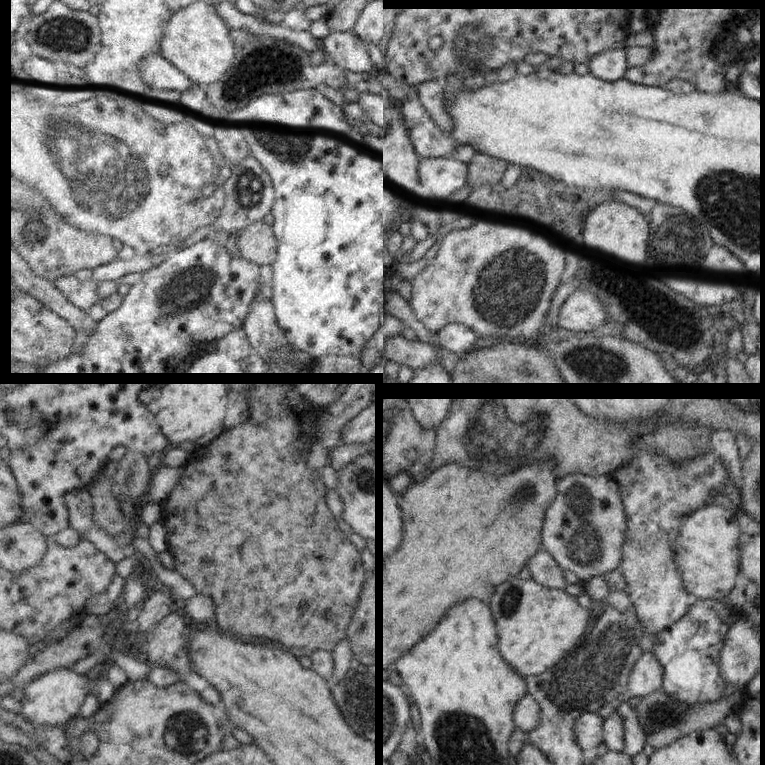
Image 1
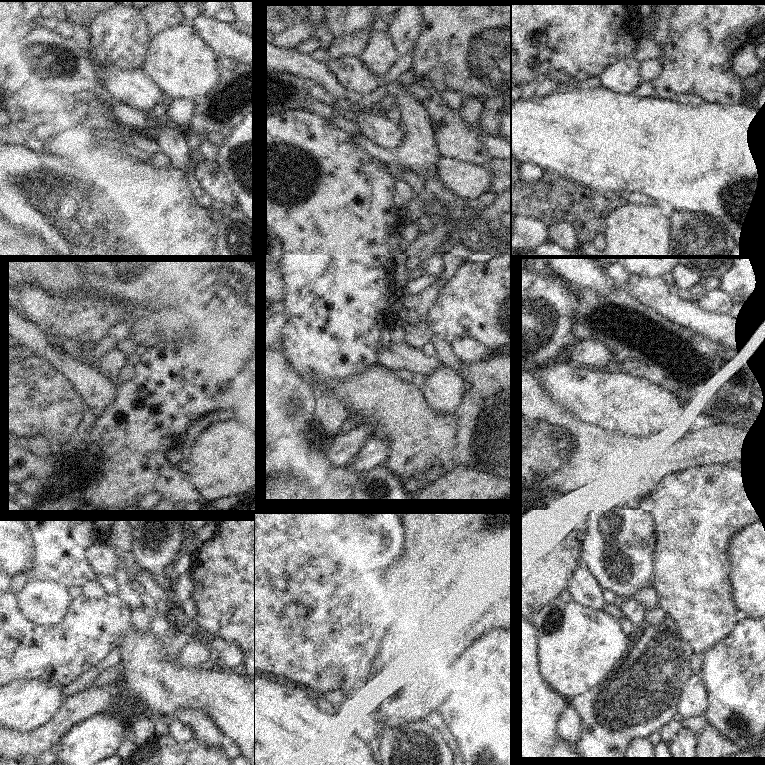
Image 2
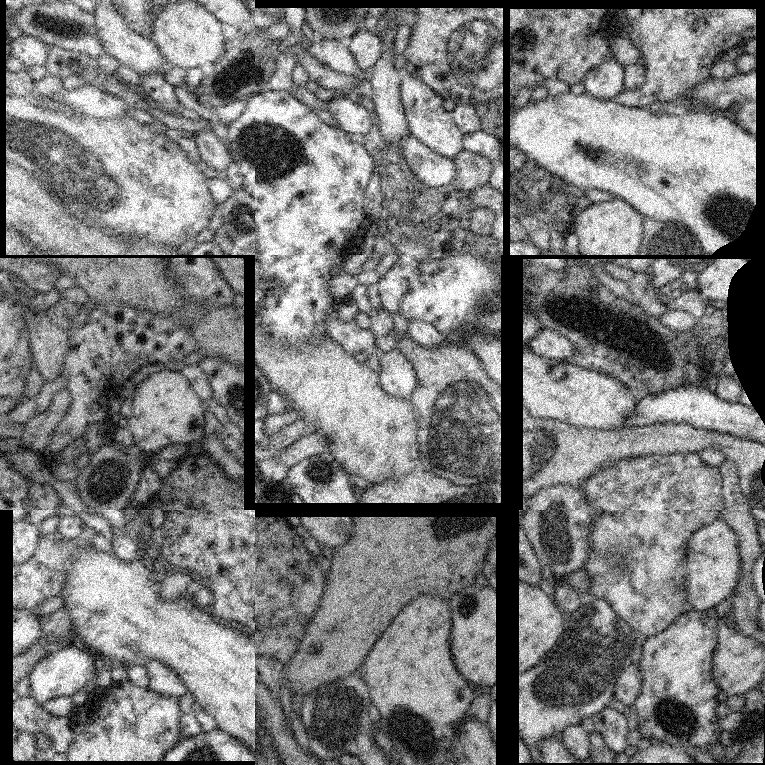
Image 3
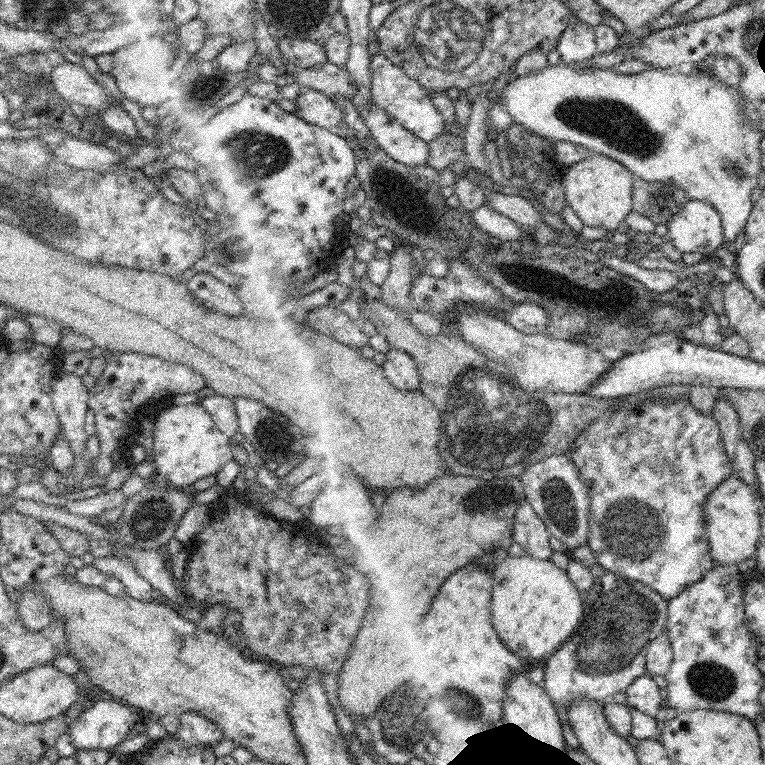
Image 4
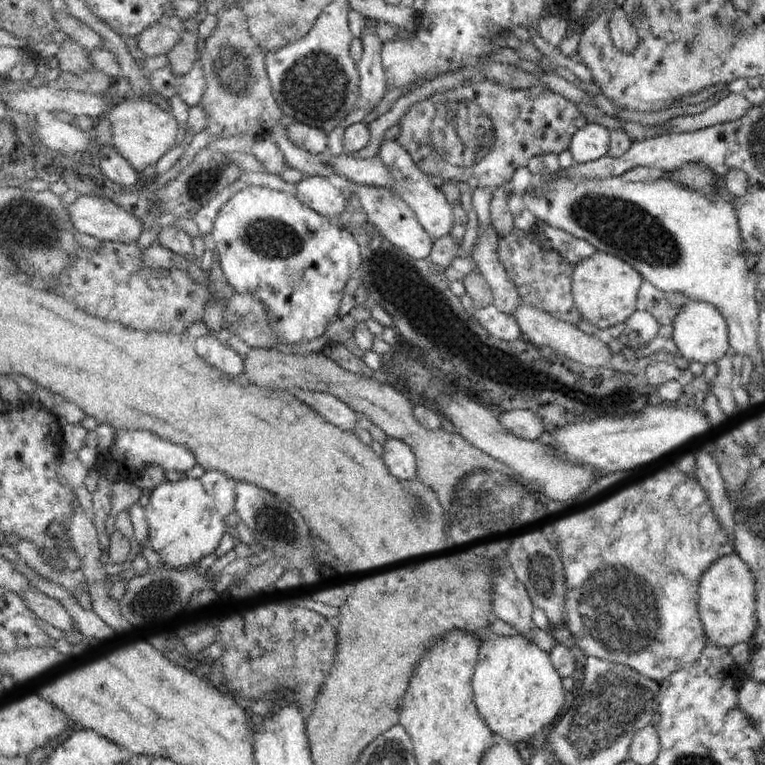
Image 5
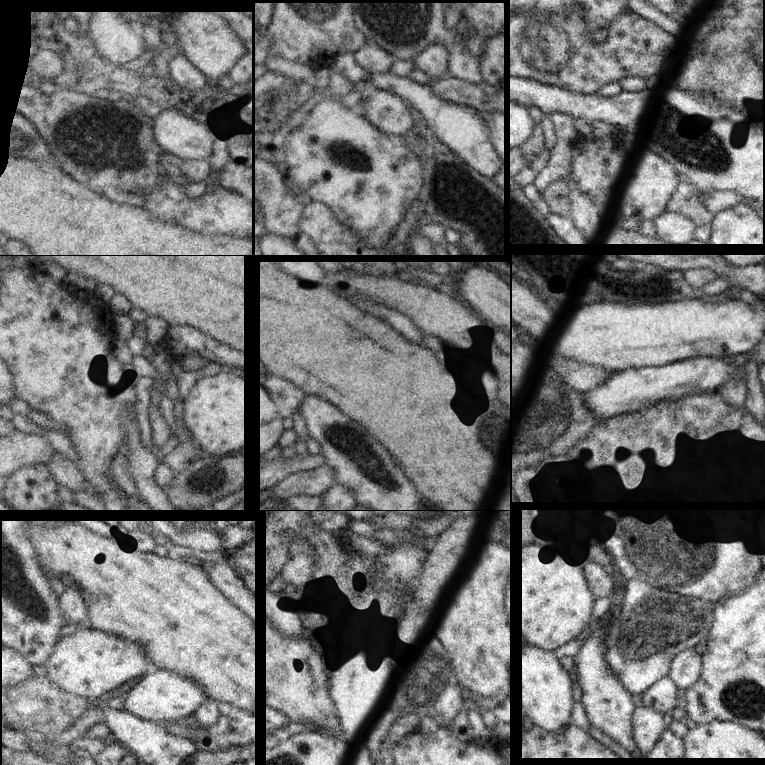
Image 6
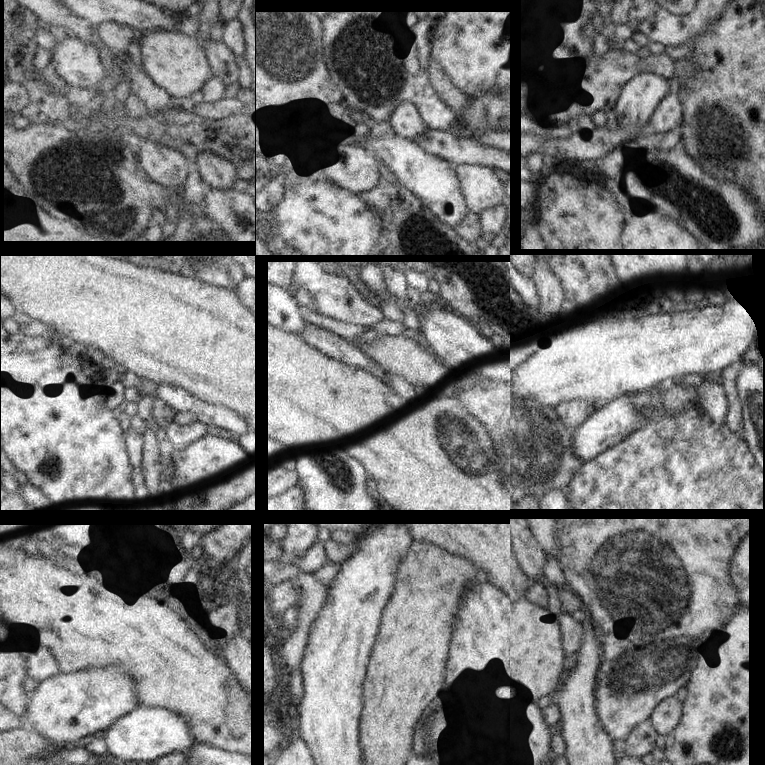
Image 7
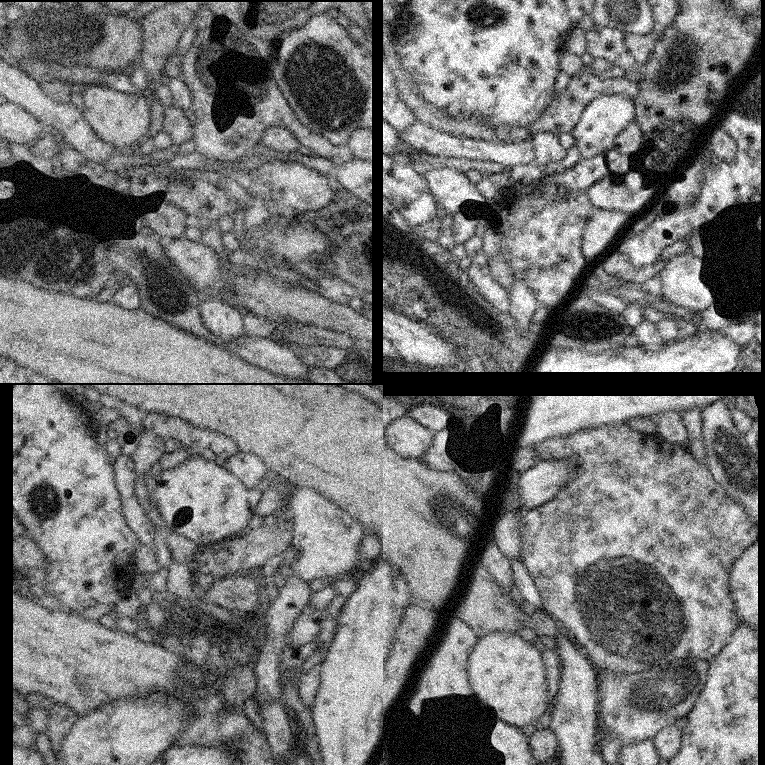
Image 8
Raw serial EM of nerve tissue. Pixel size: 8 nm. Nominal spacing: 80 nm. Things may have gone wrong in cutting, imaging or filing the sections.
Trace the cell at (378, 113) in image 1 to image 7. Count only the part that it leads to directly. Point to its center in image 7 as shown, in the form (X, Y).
(352, 167)

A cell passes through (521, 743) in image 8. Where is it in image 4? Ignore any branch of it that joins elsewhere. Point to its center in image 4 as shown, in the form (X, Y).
(530, 714)

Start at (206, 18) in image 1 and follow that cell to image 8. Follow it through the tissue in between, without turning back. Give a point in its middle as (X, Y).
(123, 119)

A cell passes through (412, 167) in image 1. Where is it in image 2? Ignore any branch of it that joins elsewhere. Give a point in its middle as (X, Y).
(420, 152)

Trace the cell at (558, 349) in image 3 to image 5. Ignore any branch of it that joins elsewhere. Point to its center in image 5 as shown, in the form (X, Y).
(611, 445)

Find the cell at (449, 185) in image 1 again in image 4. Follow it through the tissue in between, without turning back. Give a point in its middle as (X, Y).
(392, 136)

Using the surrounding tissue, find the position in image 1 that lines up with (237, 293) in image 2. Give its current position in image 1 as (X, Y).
(237, 240)

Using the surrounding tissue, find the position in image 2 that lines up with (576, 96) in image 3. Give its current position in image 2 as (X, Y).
(592, 97)

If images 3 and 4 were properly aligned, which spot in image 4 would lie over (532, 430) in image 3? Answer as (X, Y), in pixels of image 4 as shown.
(525, 403)

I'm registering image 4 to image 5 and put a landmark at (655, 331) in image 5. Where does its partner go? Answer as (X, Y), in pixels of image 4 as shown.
(648, 228)

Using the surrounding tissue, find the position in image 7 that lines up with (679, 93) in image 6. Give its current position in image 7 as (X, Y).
(694, 151)

